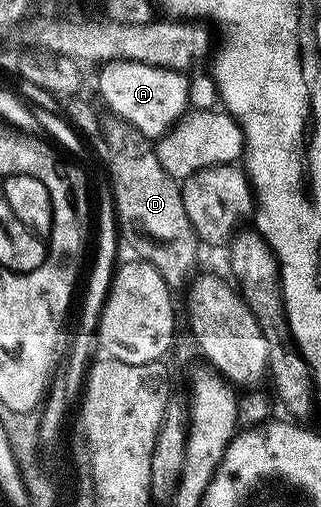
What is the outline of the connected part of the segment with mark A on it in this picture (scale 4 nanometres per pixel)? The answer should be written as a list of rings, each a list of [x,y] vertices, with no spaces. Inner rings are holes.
[[[119,60],[104,64],[96,72],[95,79],[101,90],[101,99],[113,110],[112,114],[149,141],[168,134],[190,106],[189,79],[182,72],[171,68]]]

